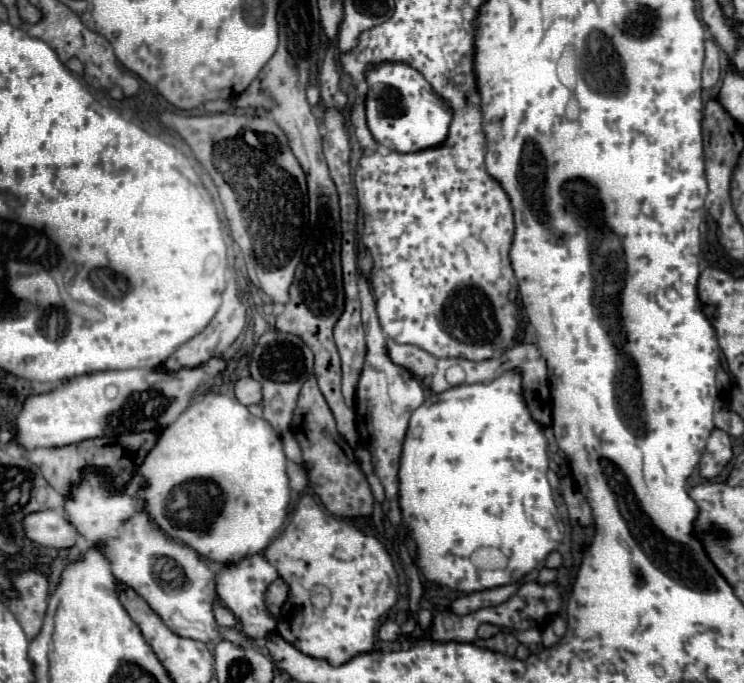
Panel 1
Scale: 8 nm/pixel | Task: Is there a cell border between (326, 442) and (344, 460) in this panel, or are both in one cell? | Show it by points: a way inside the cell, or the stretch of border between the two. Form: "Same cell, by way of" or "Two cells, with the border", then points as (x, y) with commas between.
Same cell, by way of (336, 450)

